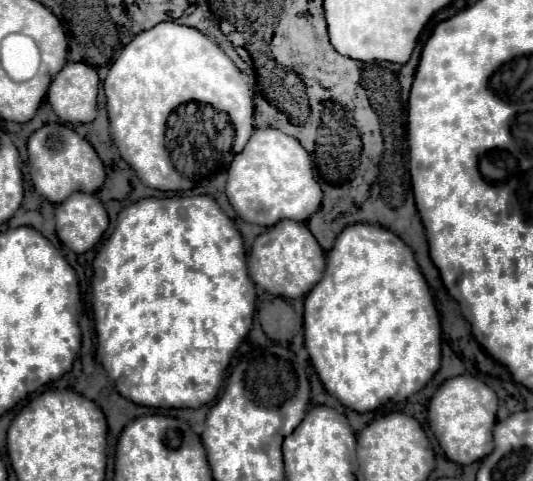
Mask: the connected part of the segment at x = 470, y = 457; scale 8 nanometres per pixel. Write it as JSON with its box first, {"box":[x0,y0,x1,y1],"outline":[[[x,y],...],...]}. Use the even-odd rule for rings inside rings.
{"box":[429,375,497,465],"outline":[[[461,375],[447,379],[429,403],[429,427],[445,455],[459,465],[471,465],[493,451],[495,417],[497,395],[489,385],[475,377]]]}

